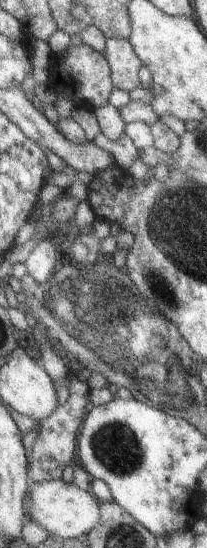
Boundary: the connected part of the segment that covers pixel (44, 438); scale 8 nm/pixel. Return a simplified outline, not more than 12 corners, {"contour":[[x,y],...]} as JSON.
{"contour":[[70,374],[69,398],[42,421],[30,481],[59,480],[77,449],[90,388]]}

